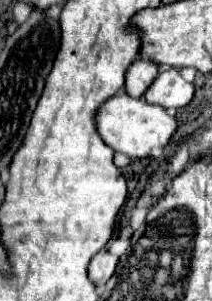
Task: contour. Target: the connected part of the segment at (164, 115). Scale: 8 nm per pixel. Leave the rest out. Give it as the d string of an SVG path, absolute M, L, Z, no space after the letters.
M124 90L114 98L110 98L110 102L102 104L102 110L98 110L98 132L102 140L114 152L122 152L132 160L150 156L154 148L164 150L170 144L176 128L178 128L178 122L172 114L168 114L166 108L148 104L144 98L132 98Z

